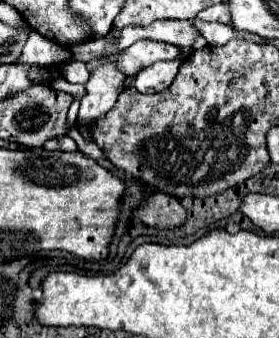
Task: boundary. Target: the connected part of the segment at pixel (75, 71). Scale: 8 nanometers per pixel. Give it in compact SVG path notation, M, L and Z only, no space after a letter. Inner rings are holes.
M68 61L62 69L64 69L64 79L70 83L84 83L90 79L90 71L82 61Z

